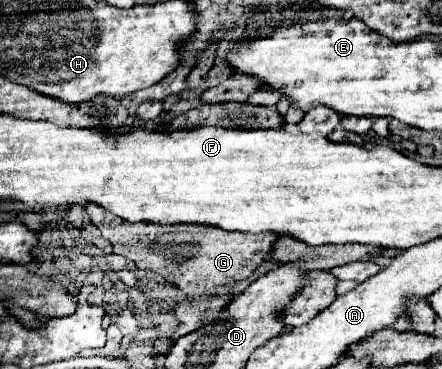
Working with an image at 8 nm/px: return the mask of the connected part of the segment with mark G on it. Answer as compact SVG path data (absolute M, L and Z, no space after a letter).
M85 208L91 224L101 230L101 236L113 244L113 252L129 258L141 270L153 270L161 274L167 282L181 288L185 294L193 296L199 292L213 290L215 286L231 286L239 280L251 276L265 256L271 252L271 246L277 234L243 234L243 232L225 232L215 226L161 226L161 224L129 224L119 216L97 208Z

